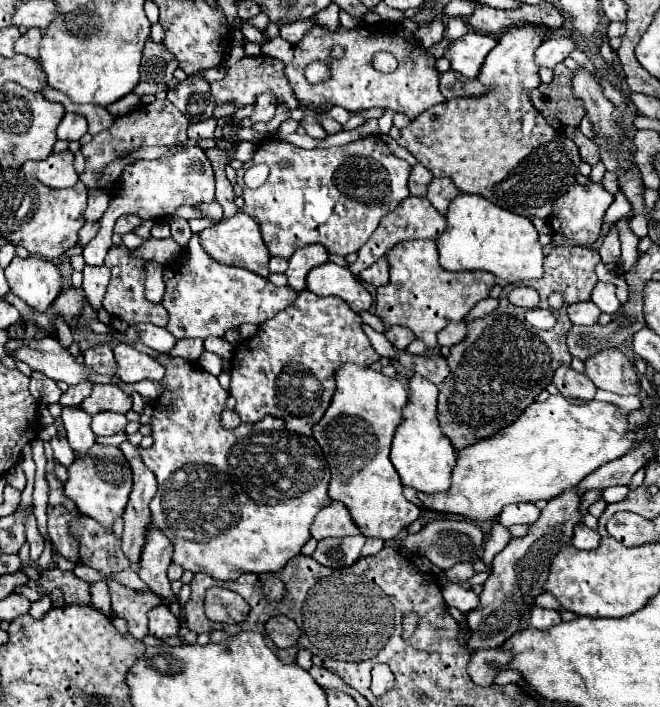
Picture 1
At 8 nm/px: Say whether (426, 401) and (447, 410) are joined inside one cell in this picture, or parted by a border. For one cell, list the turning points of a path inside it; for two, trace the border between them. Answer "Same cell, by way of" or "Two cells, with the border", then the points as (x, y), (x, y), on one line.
Two cells, with the border (438, 386), (437, 416), (440, 427), (443, 434), (446, 434), (446, 437), (450, 439), (452, 447), (457, 452)

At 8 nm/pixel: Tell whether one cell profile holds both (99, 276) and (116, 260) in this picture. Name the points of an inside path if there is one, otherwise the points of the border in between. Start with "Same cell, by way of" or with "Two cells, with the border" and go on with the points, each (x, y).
Two cells, with the border (103, 306), (102, 303), (111, 279), (110, 268), (106, 267), (106, 265), (104, 264)

